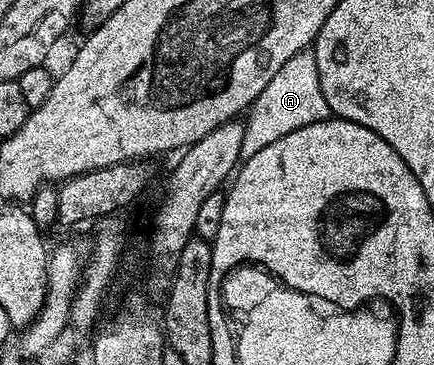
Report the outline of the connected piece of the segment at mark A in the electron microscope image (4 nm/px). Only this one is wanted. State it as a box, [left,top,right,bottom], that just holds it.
[241,51,330,156]

